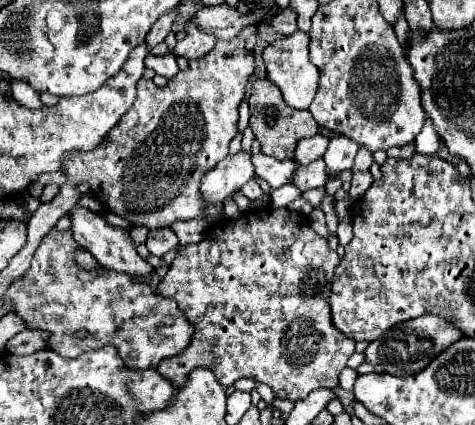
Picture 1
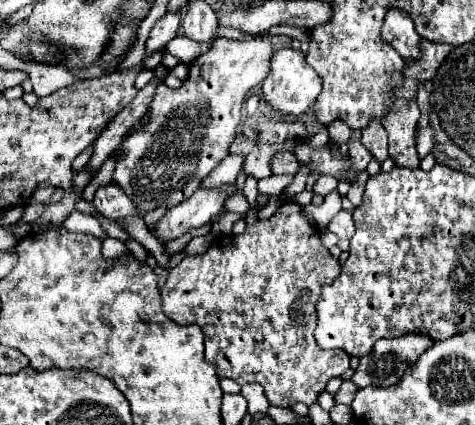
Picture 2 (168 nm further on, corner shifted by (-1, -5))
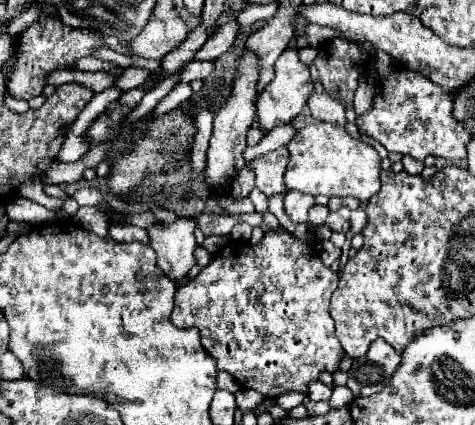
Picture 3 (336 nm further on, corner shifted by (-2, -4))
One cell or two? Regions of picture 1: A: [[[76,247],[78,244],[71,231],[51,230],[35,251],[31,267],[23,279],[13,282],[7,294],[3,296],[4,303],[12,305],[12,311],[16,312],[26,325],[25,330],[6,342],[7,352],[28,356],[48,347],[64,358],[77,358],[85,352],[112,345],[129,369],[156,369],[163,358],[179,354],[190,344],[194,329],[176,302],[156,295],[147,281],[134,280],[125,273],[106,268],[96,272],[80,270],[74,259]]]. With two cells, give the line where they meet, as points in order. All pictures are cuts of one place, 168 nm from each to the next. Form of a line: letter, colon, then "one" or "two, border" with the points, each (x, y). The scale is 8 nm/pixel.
A: two, border (26, 329), (42, 329), (46, 333), (46, 344), (48, 346)

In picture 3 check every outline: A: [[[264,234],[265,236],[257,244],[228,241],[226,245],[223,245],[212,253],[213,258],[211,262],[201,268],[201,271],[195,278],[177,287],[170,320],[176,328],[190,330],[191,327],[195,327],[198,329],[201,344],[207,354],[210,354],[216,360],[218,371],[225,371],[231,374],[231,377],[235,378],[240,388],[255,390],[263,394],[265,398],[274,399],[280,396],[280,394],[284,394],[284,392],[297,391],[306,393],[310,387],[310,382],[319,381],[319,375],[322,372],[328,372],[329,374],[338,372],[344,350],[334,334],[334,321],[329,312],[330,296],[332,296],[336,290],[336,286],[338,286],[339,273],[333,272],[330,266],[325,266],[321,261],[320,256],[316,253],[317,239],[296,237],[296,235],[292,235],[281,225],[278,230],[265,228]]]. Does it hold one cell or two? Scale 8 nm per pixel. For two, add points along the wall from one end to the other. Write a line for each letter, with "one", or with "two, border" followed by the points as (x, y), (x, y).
A: one

